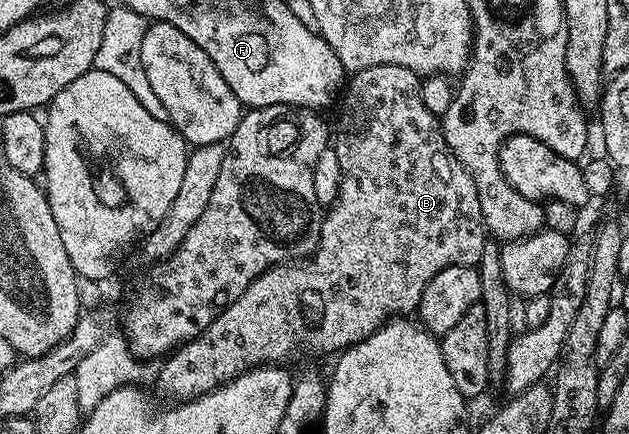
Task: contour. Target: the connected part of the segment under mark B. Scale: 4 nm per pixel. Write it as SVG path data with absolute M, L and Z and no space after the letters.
M376 65L359 69L348 78L343 89L345 102L341 105L341 122L335 125L335 148L339 157L339 166L343 171L341 189L338 191L336 204L324 214L317 249L311 254L311 259L302 260L300 263L277 265L263 275L259 275L253 280L251 287L247 287L247 291L243 291L243 295L239 295L239 299L235 299L235 303L231 303L226 309L223 309L221 314L198 337L192 337L185 344L178 345L164 358L165 366L159 369L159 377L161 373L161 385L173 396L173 399L182 402L194 397L202 397L212 389L219 389L228 381L234 381L246 369L280 366L297 348L310 349L313 353L340 354L349 346L358 345L363 339L367 339L386 321L416 314L417 304L423 299L423 291L427 291L427 283L431 283L431 279L435 279L435 275L439 271L452 265L475 267L479 264L487 240L485 220L479 203L479 191L475 189L473 176L446 143L445 130L438 114L433 113L427 107L427 103L423 103L421 83L422 78L418 73L407 67L395 67L394 65Z

